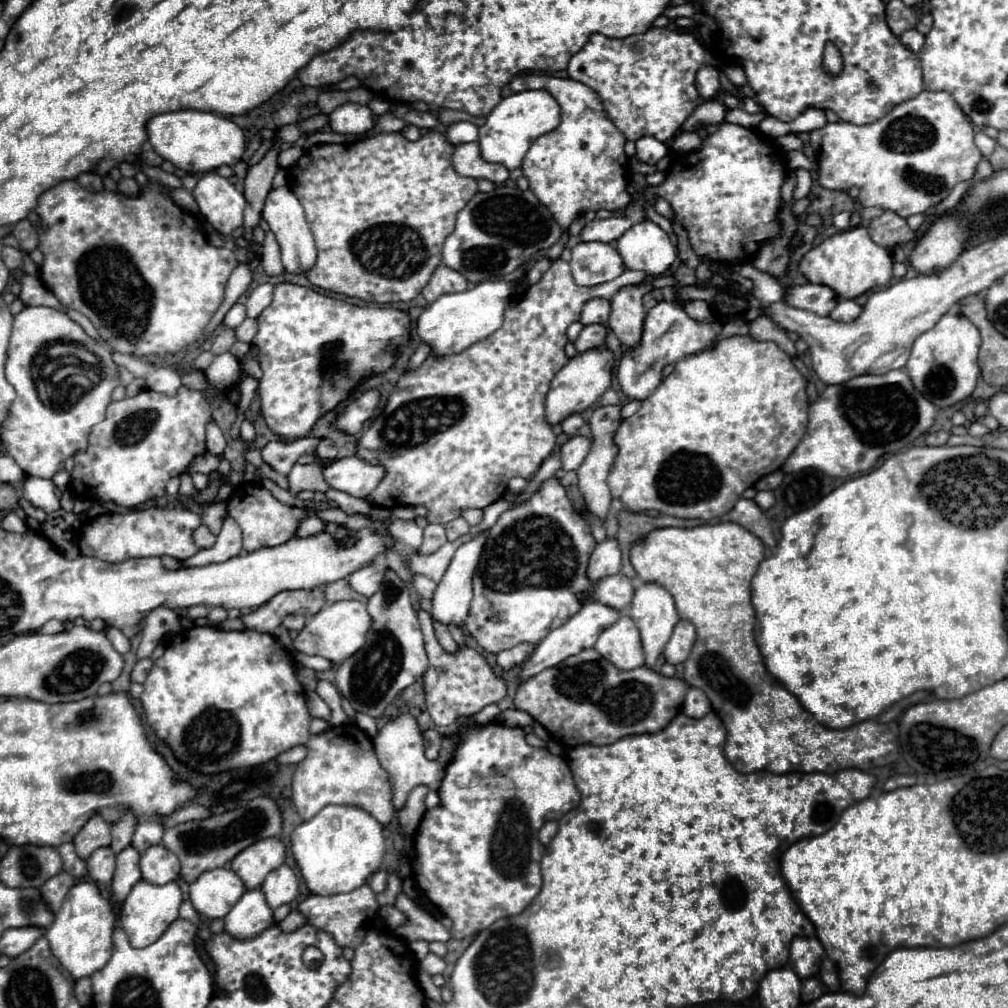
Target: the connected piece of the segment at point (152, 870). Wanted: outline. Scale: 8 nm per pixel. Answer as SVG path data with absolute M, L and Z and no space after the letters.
M164 845L148 847L140 857L142 879L152 885L164 885L178 879L178 857L170 853Z

